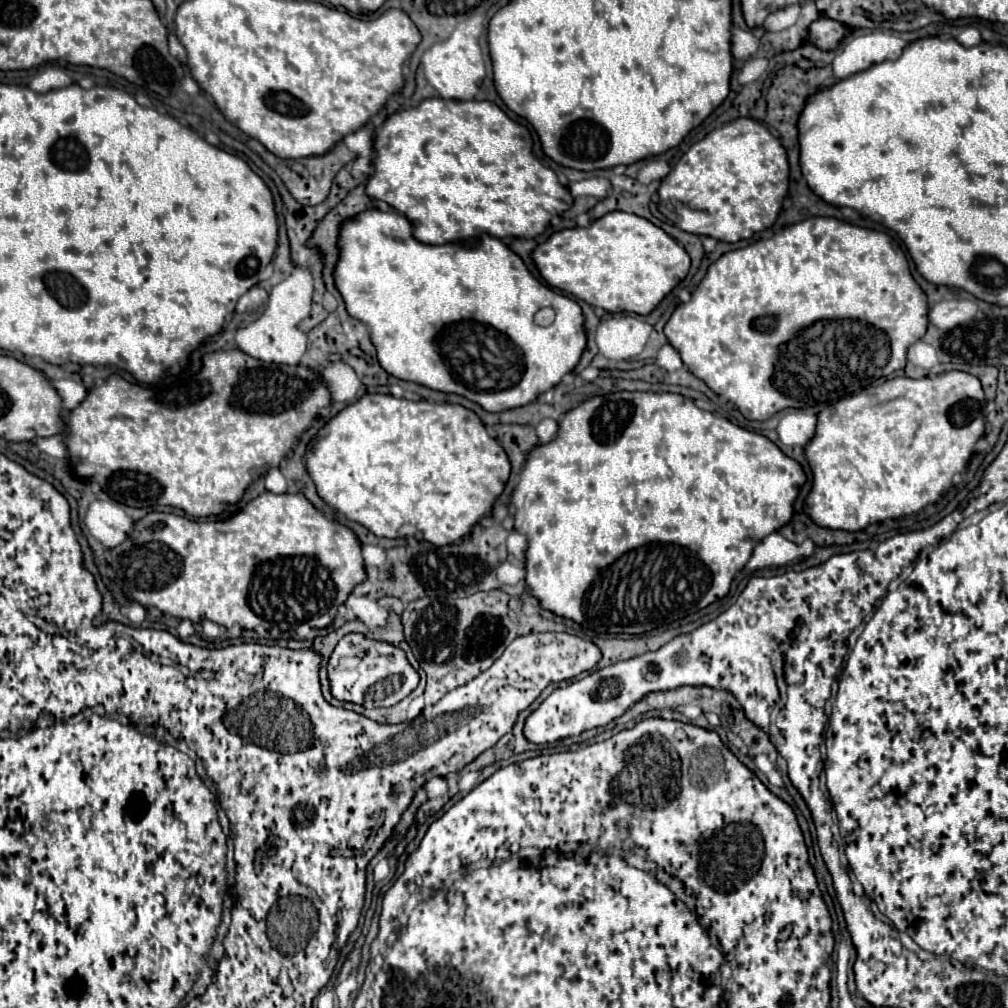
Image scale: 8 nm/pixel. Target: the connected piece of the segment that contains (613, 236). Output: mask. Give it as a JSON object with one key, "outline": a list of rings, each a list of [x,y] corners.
{"outline":[[[611,211],[601,219],[595,219],[589,227],[575,227],[553,233],[549,241],[541,243],[533,251],[533,259],[541,277],[555,289],[565,291],[593,307],[601,307],[609,313],[637,313],[649,315],[689,273],[691,259],[687,251],[661,227],[651,221],[623,211]]]}

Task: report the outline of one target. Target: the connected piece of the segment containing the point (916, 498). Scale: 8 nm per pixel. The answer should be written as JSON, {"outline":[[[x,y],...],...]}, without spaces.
{"outline":[[[949,371],[949,373],[941,373],[937,377],[923,377],[923,379],[909,379],[909,377],[895,377],[885,381],[879,387],[871,387],[869,393],[861,391],[853,397],[845,397],[829,407],[825,407],[819,415],[817,415],[817,431],[815,437],[811,439],[811,443],[805,447],[805,455],[807,461],[813,469],[813,491],[807,497],[807,513],[811,515],[811,519],[819,525],[819,527],[829,527],[829,529],[843,529],[843,531],[863,531],[873,523],[881,523],[885,519],[899,519],[917,511],[923,511],[925,507],[933,505],[943,493],[947,493],[953,485],[953,475],[961,473],[969,459],[973,457],[973,449],[975,443],[985,435],[985,395],[981,389],[981,381],[971,375],[971,373],[963,373],[963,371]]]}

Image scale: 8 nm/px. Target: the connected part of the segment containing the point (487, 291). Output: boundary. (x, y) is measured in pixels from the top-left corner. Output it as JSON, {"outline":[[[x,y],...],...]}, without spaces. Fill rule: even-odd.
{"outline":[[[371,209],[343,223],[339,247],[341,257],[335,269],[335,285],[351,317],[367,325],[381,367],[397,379],[415,381],[443,393],[463,395],[469,401],[479,403],[485,411],[497,413],[535,403],[541,393],[553,389],[577,367],[583,349],[587,347],[581,307],[573,299],[555,293],[535,279],[515,251],[487,233],[481,237],[481,243],[473,247],[459,243],[427,245],[413,237],[411,223],[403,215]],[[543,307],[553,307],[557,313],[551,327],[539,327],[533,321],[533,315]],[[483,325],[493,327],[519,347],[523,365],[501,363],[501,367],[493,367],[489,363],[483,365],[473,357],[465,347],[465,337],[477,337],[477,329]]]}

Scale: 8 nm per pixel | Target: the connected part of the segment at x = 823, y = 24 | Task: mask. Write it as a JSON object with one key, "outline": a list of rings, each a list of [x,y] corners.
{"outline":[[[821,17],[817,19],[811,29],[809,29],[809,41],[813,45],[819,45],[819,49],[827,49],[833,51],[839,47],[839,43],[843,41],[847,29],[843,23],[833,21],[829,17]]]}

